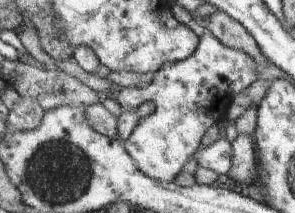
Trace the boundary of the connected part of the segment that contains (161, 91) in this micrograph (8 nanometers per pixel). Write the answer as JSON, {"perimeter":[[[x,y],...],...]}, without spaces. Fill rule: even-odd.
{"perimeter":[[[205,32],[191,57],[166,63],[153,73],[150,84],[113,85],[107,97],[118,101],[124,111],[135,111],[148,100],[155,104],[153,113],[140,118],[132,136],[124,142],[139,169],[159,182],[174,182],[200,149],[204,134],[216,122],[226,121],[230,102],[259,79],[256,64],[248,52],[225,46],[219,38]]]}

